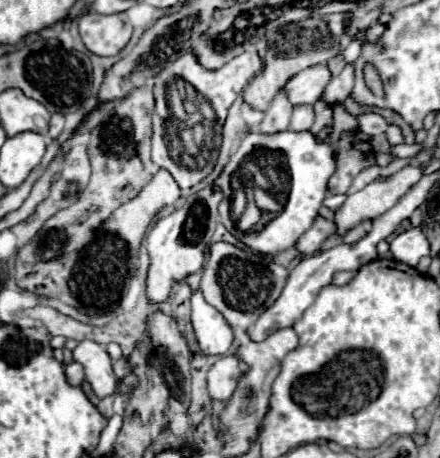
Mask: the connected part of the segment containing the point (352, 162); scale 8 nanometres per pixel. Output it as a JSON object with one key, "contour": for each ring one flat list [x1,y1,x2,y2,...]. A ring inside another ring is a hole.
{"contour":[[361,128,341,134,337,142,337,170,329,178,329,194,345,194,353,178,367,166,375,164,373,152,363,152,355,148,357,142,371,142,371,136,365,136]]}

